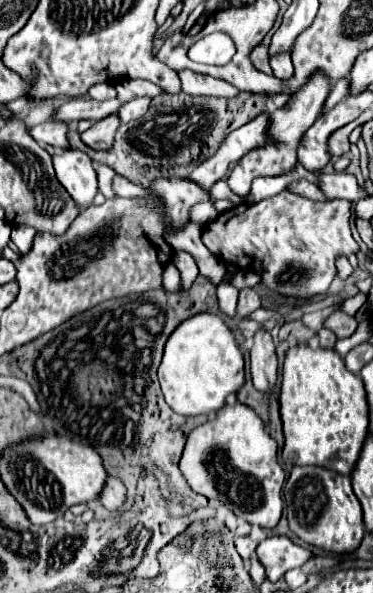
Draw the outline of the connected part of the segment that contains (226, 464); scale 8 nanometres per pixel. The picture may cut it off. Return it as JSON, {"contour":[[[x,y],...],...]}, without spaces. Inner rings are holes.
{"contour":[[[241,403],[225,405],[215,421],[193,429],[179,463],[193,491],[207,499],[225,501],[231,511],[251,525],[273,529],[283,513],[281,489],[285,473],[277,463],[277,443],[269,437],[257,413]]]}

